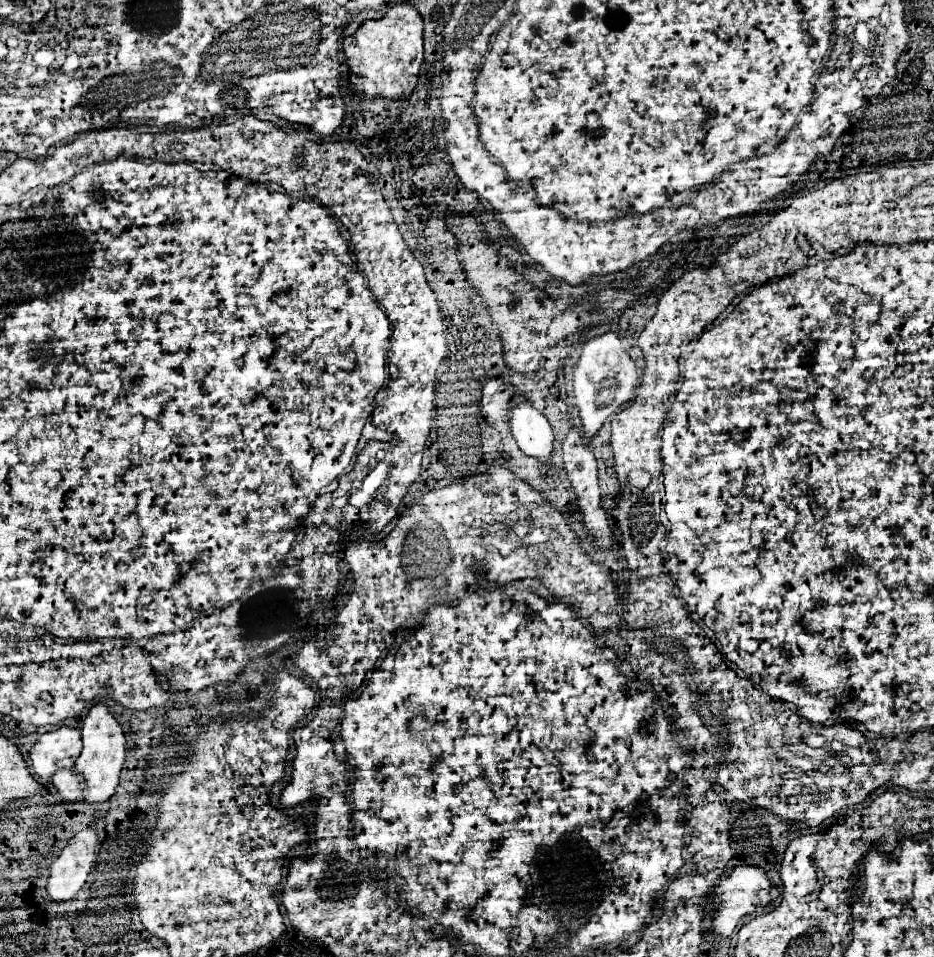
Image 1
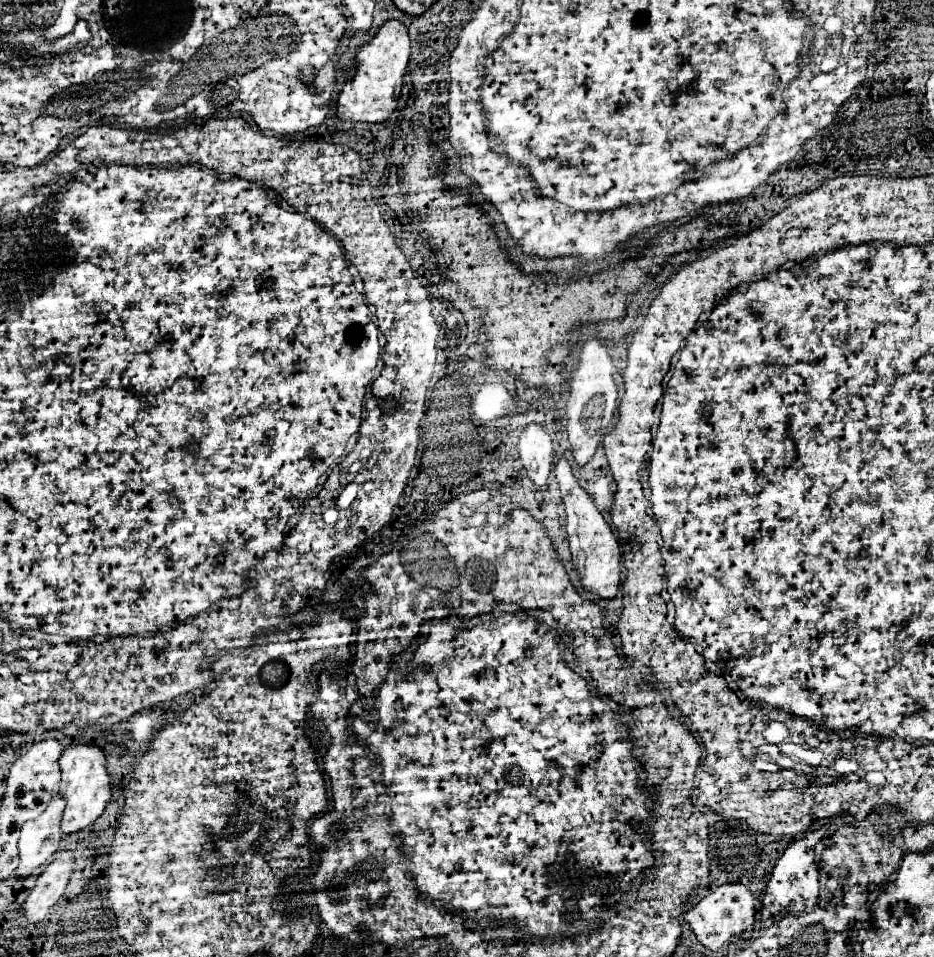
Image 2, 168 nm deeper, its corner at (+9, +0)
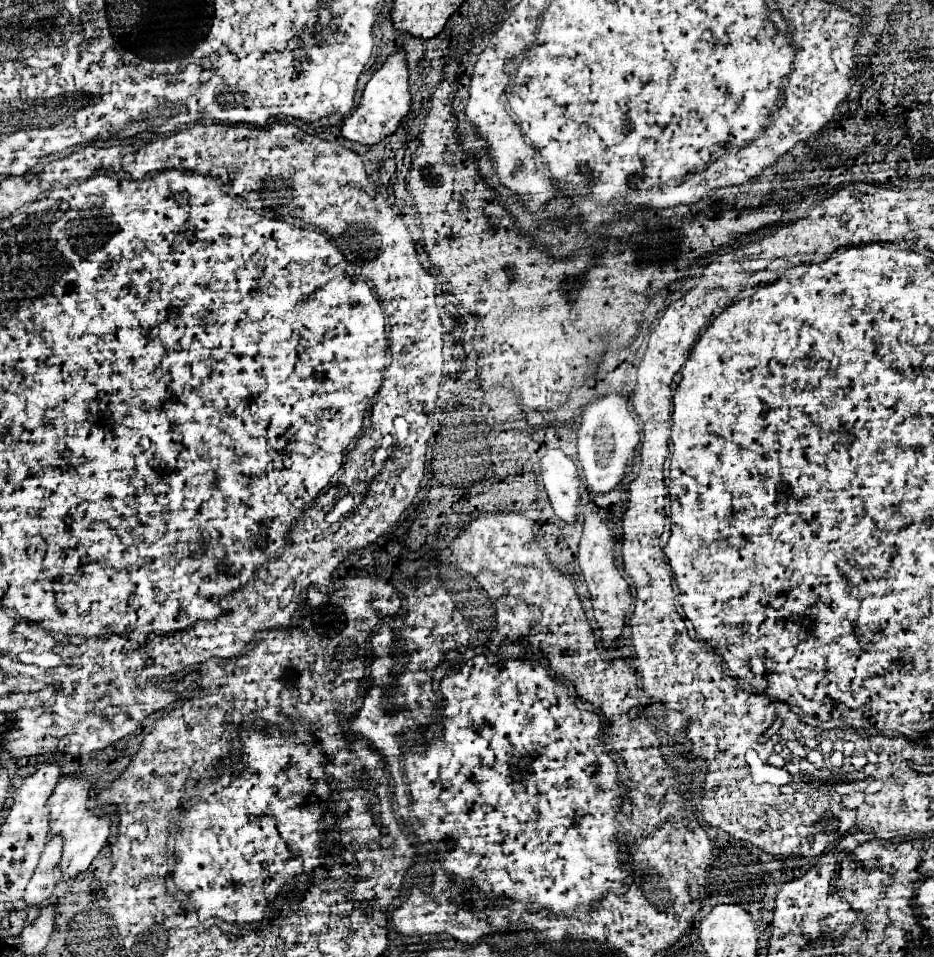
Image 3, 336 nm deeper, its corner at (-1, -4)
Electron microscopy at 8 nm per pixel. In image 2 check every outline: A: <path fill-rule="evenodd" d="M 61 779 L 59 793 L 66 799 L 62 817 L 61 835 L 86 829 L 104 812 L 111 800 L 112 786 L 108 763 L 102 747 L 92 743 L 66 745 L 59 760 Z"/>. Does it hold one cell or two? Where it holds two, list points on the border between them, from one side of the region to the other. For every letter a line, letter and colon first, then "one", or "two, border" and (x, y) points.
A: one

